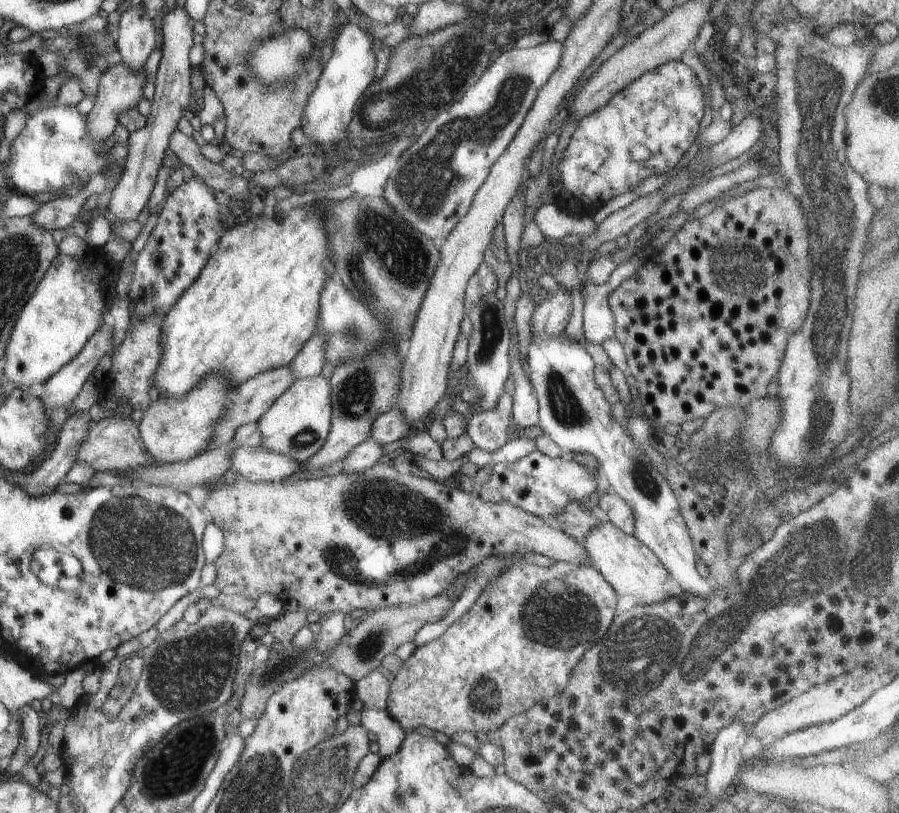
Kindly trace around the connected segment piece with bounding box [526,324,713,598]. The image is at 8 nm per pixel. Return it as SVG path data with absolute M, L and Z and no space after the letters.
M529 324L530 341L527 349L527 368L529 372L529 383L531 384L535 399L538 403L538 422L541 431L553 443L557 444L564 453L586 453L592 455L598 464L600 475L605 477L609 483L611 492L619 496L629 506L634 519L634 528L632 536L637 538L638 542L645 544L666 569L668 574L679 583L679 586L685 592L701 596L709 596L713 585L709 579L699 576L695 569L694 545L690 538L687 526L681 517L677 500L668 486L665 478L656 469L654 462L647 457L642 446L633 440L625 427L621 426L619 421L611 414L610 402L605 398L601 386L595 382L593 368L595 364L584 350L583 343L578 340L572 340L564 334L545 334L535 332L535 328Z

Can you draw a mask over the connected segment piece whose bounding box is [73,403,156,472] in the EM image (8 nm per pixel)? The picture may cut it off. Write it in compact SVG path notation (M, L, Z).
M119 403L117 408L106 418L101 418L97 422L90 420L89 430L83 438L83 442L77 446L77 450L73 452L73 462L83 462L87 464L94 472L95 471L123 471L135 470L141 466L147 466L151 462L156 462L151 456L145 454L141 444L137 424L130 418L131 406Z

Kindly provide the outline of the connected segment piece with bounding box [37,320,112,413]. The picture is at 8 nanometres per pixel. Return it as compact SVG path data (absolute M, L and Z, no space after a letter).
M107 320L105 321L100 328L91 334L91 337L85 345L83 349L73 358L70 362L67 362L60 370L57 370L56 374L53 374L51 378L49 378L46 382L43 382L43 390L45 392L42 393L42 396L37 397L41 406L44 407L44 410L49 413L52 408L57 408L64 406L66 407L71 402L73 402L73 398L79 394L82 388L85 386L86 378L94 372L95 366L97 366L97 362L105 356L105 354L111 354L111 338L112 338L112 323Z

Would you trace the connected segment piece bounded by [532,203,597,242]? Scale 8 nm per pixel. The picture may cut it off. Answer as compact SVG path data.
M543 204L532 217L543 237L555 242L561 242L567 234L587 236L597 228L591 216L569 215L559 204Z

